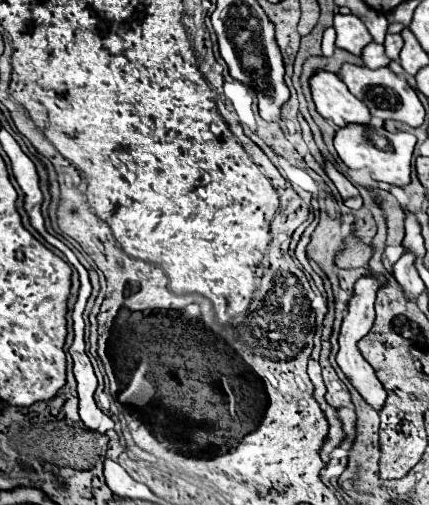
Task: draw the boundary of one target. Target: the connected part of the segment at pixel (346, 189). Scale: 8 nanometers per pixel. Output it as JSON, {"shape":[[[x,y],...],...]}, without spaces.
{"shape":[[[325,164],[325,172],[327,172],[327,176],[333,180],[333,184],[337,186],[337,190],[339,190],[339,194],[341,194],[341,198],[343,200],[347,200],[347,198],[355,198],[355,196],[359,196],[359,190],[357,190],[357,186],[353,186],[341,172],[337,172],[335,170],[335,166],[333,164]]]}

